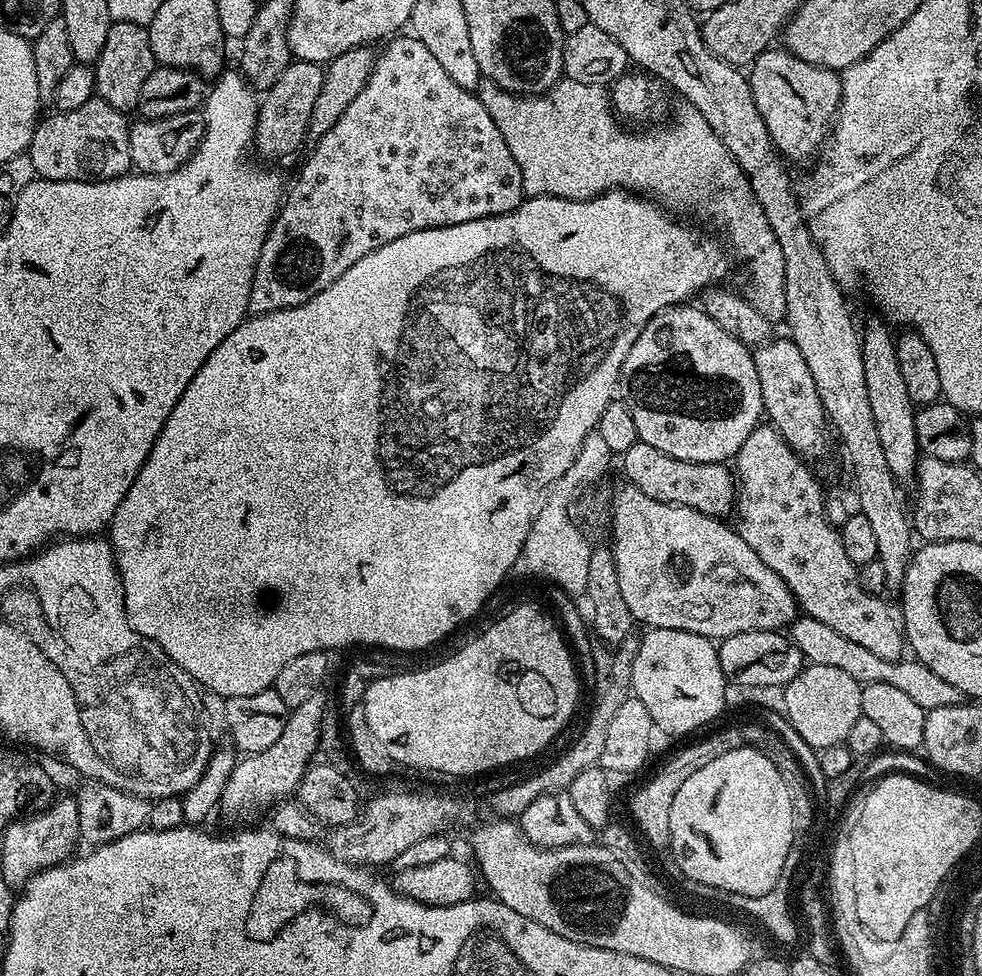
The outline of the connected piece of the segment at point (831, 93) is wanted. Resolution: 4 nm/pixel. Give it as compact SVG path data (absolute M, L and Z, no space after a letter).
M787 50L776 51L764 52L750 65L748 84L754 94L754 106L758 106L758 114L762 114L762 122L766 122L766 130L781 157L811 161L825 147L840 110L840 76L833 69L802 62Z

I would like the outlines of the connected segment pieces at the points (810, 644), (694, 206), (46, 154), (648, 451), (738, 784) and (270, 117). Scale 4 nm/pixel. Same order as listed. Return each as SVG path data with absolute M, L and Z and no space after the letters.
M797 615L790 625L790 639L794 646L798 646L808 664L834 666L837 670L850 674L850 678L854 678L862 686L886 682L886 686L894 686L897 690L905 692L917 706L922 706L925 712L938 710L938 706L965 703L966 697L958 690L958 686L950 686L946 678L934 674L934 670L930 670L930 666L926 666L920 660L905 658L886 662L884 658L877 658L870 650L858 646L858 642L854 642L851 638L837 634L831 626L818 622L818 618Z
M561 78L543 96L513 96L510 92L503 92L493 80L481 79L478 95L490 118L494 118L494 126L498 126L502 138L506 138L506 146L510 146L514 162L518 162L522 186L528 196L589 200L603 192L623 190L654 200L661 208L681 217L697 216L700 220L713 220L724 231L731 255L735 259L737 256L748 271L748 280L752 285L746 291L747 299L752 301L758 314L762 314L767 320L784 320L784 259L778 250L772 255L772 260L768 260L768 244L760 244L760 236L774 236L774 230L770 230L766 214L756 201L744 171L726 150L726 146L722 146L718 134L710 128L710 122L706 122L706 118L702 118L702 114L698 114L692 104L680 106L676 117L660 126L665 128L660 128L657 132L640 130L637 131L640 132L637 136L631 136L619 128L621 125L609 97L599 84Z
M93 98L78 110L53 111L37 123L27 155L42 180L113 180L133 171L130 120L110 102Z
M640 439L622 454L624 460L624 476L631 487L642 490L646 498L654 498L658 502L690 506L690 510L698 510L707 516L728 518L733 515L738 504L738 481L733 469L727 463L703 464L702 462L686 462L678 458L670 458L670 454L662 454L662 450L654 450Z
M747 747L721 754L690 774L690 778L682 782L674 795L670 804L670 818L666 823L670 826L672 839L670 852L683 875L692 879L693 885L716 887L720 893L733 892L752 897L766 895L778 882L787 854L798 840L794 806L791 805L791 796L782 774L770 758Z
M293 59L282 70L282 74L263 93L256 113L256 134L254 152L265 161L276 160L279 156L288 156L303 146L310 126L310 110L314 110L314 101L322 90L324 68L314 62Z

